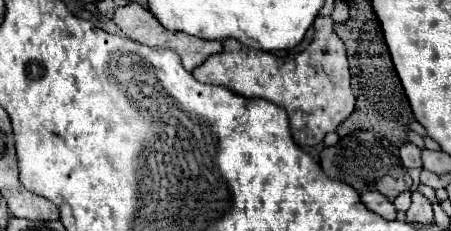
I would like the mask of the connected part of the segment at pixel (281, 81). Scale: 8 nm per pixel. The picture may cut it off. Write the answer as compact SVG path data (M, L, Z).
M316 17L316 35L312 43L290 59L280 59L268 51L246 47L236 39L222 41L224 49L208 57L192 75L202 83L222 85L244 97L258 97L272 101L286 109L290 119L292 137L300 147L312 147L322 143L324 135L336 131L336 127L354 111L356 97L350 89L350 71L346 59L346 47L342 39L332 31L330 17Z

